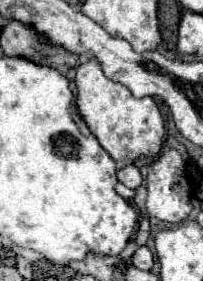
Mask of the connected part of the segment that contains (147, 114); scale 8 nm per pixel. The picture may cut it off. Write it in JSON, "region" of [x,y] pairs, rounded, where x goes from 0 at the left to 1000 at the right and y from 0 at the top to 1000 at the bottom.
{"region":[[[438,214],[379,242],[379,391],[488,512],[567,569],[576,598],[626,591],[675,555],[773,555],[803,527],[813,448],[803,413],[754,349],[665,349],[606,299],[537,285],[478,214]]]}

